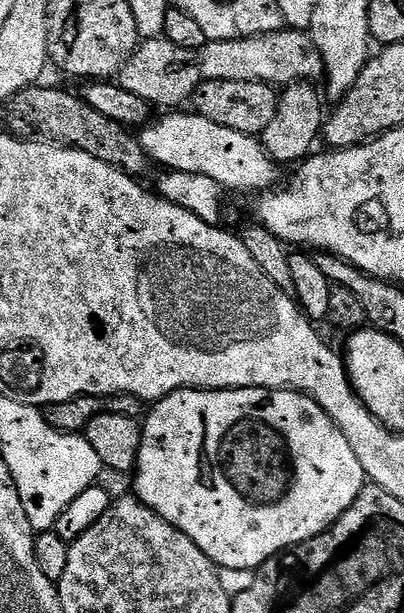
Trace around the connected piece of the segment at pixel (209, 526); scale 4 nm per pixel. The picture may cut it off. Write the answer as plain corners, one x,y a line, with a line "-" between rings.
181,388
179,392
171,392
163,400
155,401
156,408
147,413
140,433
140,453
136,459
134,477
136,489
134,495
150,510
157,512
170,526
182,530
202,554
206,554
220,568
251,568
267,564
273,558
295,549
297,544
306,542
318,534
322,534
347,510
363,490
366,477
362,470
362,462
358,462
358,454
350,450
350,442
338,430
338,426
328,417
326,410
314,402
314,398
304,396
301,392
273,390
270,388

